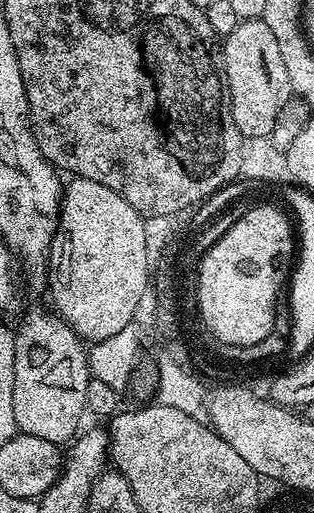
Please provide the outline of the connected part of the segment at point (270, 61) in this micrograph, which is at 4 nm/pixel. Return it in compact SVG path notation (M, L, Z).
M243 20L238 23L236 30L232 30L232 34L221 41L220 51L236 130L240 130L242 137L246 138L269 137L280 110L292 96L288 70L284 66L276 37L272 35L272 30L268 30L265 20Z

